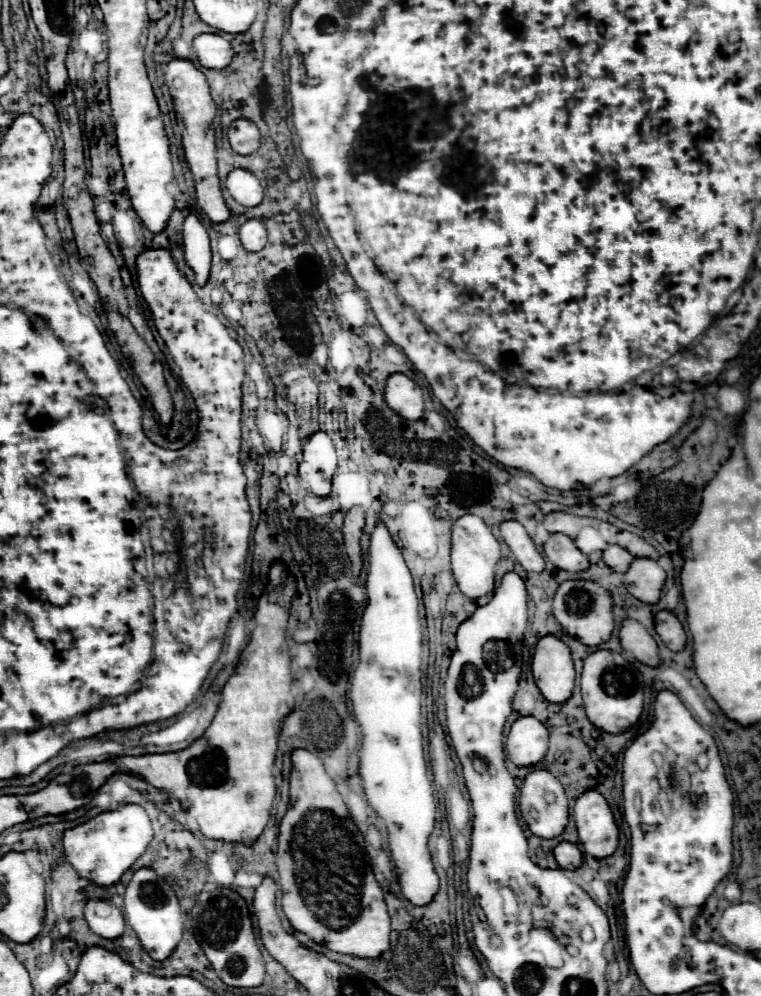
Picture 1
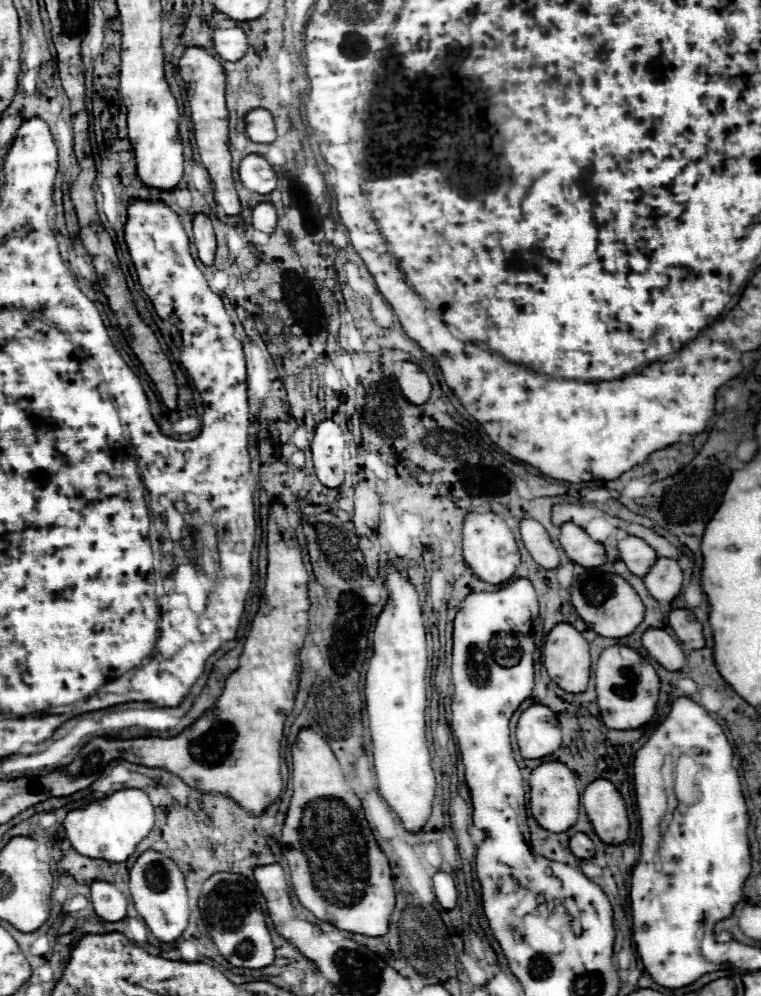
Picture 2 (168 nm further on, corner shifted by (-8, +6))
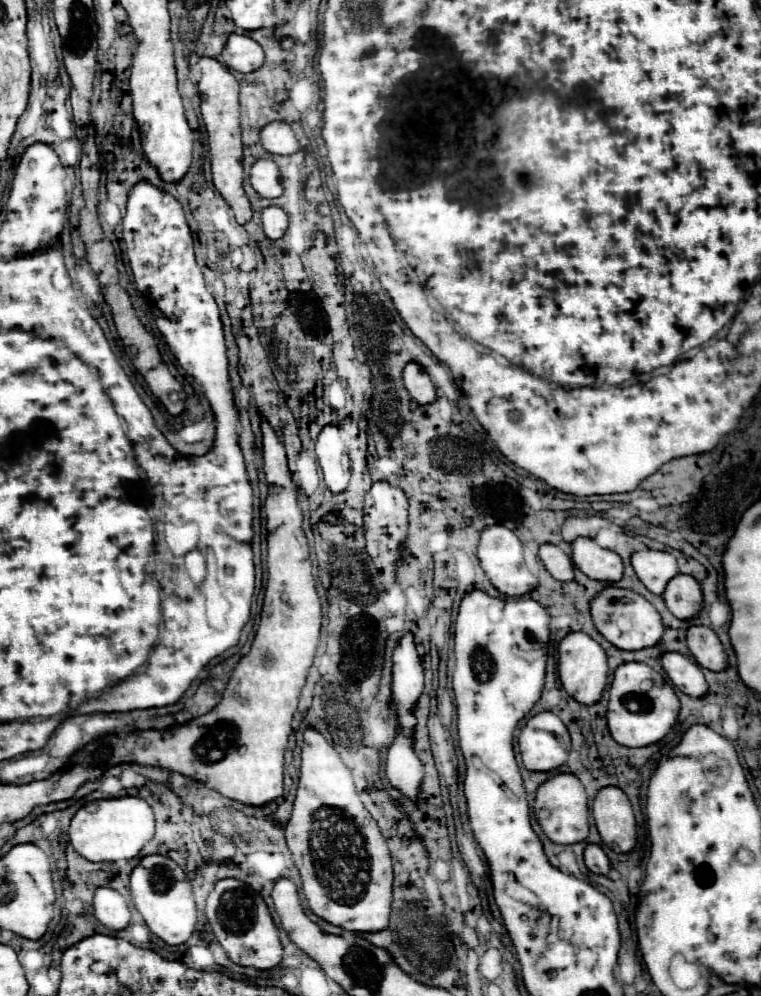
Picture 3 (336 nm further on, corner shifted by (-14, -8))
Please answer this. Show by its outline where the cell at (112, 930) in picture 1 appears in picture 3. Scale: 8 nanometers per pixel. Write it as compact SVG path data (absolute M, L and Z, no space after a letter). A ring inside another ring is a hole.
M98 888L94 892L94 902L92 902L94 916L110 930L118 932L124 930L130 922L130 908L120 892L114 888Z

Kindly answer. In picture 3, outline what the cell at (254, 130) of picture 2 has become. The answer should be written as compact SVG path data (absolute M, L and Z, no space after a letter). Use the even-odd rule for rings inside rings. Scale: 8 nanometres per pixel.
M270 122L270 124L266 124L262 128L262 132L260 132L260 138L262 138L262 146L270 154L286 156L286 154L294 154L294 152L300 150L298 138L292 132L290 124L286 124L286 122Z

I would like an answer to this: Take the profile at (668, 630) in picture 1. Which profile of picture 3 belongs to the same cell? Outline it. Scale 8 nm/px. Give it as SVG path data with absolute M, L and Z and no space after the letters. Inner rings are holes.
M690 626L686 642L692 656L702 668L708 668L714 672L720 672L726 668L726 654L724 654L722 642L712 628Z

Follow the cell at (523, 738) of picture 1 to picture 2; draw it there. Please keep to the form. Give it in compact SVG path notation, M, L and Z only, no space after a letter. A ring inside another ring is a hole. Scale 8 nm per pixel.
M532 704L518 720L516 740L522 758L550 756L560 748L562 742L556 714L542 704Z

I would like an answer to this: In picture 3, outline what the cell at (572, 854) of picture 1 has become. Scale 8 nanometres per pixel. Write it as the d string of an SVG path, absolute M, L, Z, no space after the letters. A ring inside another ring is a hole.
M588 844L588 846L586 846L586 850L584 850L584 860L586 860L586 866L588 866L590 872L608 876L608 872L610 872L610 862L608 862L606 852L604 852L598 844Z

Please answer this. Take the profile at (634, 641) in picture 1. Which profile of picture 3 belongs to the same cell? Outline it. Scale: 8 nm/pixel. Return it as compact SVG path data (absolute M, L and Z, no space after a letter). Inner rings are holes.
M666 652L662 656L662 666L670 682L692 698L702 698L708 694L708 682L702 674L702 668L688 656L678 652Z

